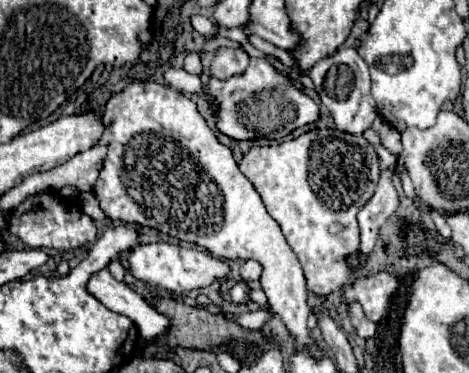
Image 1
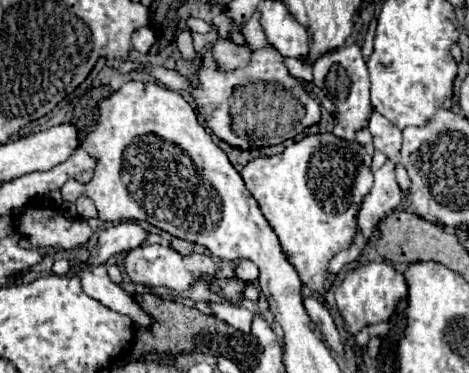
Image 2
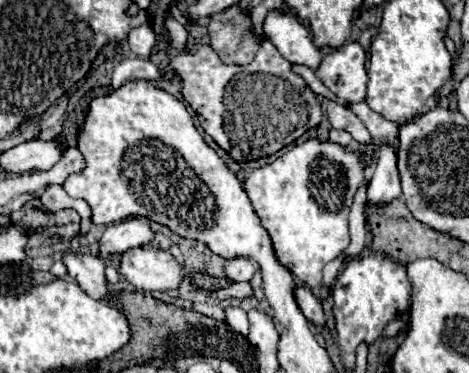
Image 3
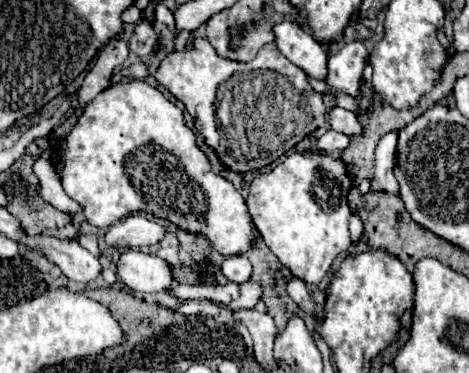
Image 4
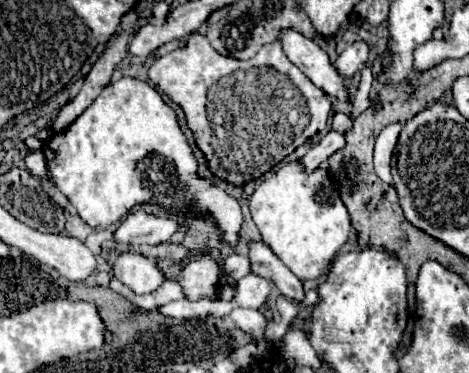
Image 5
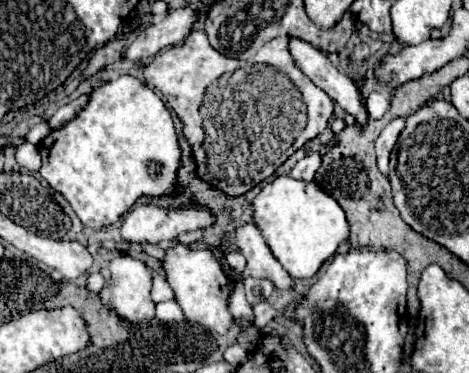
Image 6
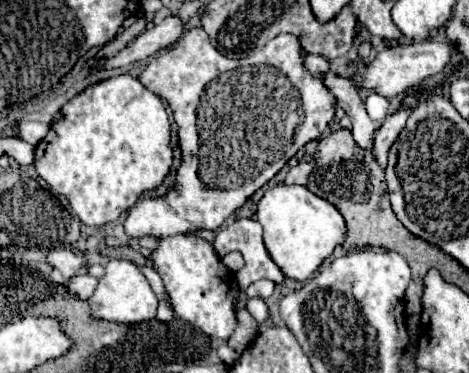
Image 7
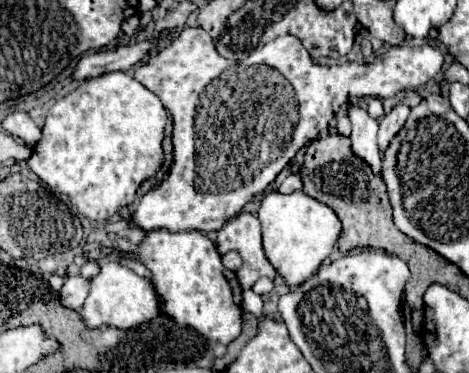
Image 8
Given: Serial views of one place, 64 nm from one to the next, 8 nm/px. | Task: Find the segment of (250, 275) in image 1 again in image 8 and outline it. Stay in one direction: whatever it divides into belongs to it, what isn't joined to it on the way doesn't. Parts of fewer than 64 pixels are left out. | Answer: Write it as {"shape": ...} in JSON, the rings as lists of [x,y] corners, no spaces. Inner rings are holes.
{"shape":[[[228,252],[228,254],[224,254],[224,256],[222,256],[222,262],[224,262],[224,266],[226,266],[228,270],[232,270],[232,272],[240,270],[240,266],[242,266],[242,258],[240,258],[238,252]]]}

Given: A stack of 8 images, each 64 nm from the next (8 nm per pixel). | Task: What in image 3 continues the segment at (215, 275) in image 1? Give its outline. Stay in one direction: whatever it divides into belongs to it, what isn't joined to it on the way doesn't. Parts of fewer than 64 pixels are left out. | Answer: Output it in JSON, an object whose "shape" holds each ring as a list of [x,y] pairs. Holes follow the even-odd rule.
{"shape":[[[132,248],[124,252],[120,274],[140,292],[174,290],[184,278],[178,262],[158,248]]]}

